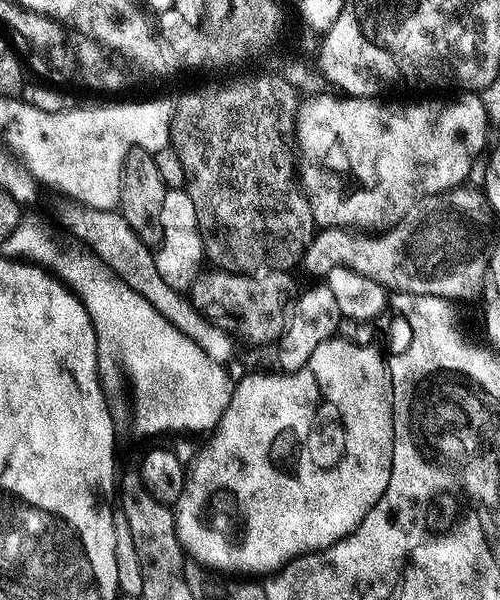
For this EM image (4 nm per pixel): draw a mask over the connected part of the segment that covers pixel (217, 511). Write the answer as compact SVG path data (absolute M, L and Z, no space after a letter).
M337 335L326 343L318 343L314 355L298 367L298 371L285 373L252 373L239 382L235 382L232 398L222 415L222 419L211 430L204 450L187 466L182 495L176 501L176 534L180 546L191 560L204 569L216 573L237 573L240 579L260 579L265 575L277 573L296 557L305 553L320 553L336 541L350 536L360 526L362 519L382 499L386 487L390 484L390 475L398 465L398 450L394 443L394 403L391 395L391 377L386 371L380 373L356 373L356 352L358 346Z

